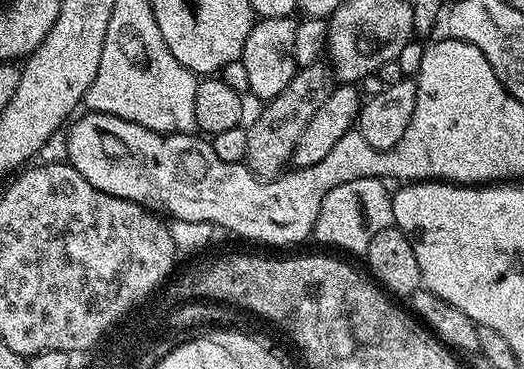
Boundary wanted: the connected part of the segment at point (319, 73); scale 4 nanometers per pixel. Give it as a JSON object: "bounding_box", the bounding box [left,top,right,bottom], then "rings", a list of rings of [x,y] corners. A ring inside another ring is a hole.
{"bounding_box":[244,62,331,180],"rings":[[[318,62],[306,68],[298,68],[291,82],[287,82],[287,90],[283,90],[283,94],[279,94],[274,100],[268,101],[262,107],[265,109],[253,121],[248,121],[245,128],[247,154],[244,163],[248,164],[255,175],[263,180],[271,180],[286,171],[299,138],[303,138],[303,130],[307,130],[307,122],[311,122],[315,110],[319,110],[319,106],[323,106],[323,102],[329,97],[329,80],[331,81],[331,72],[324,63]]]}

